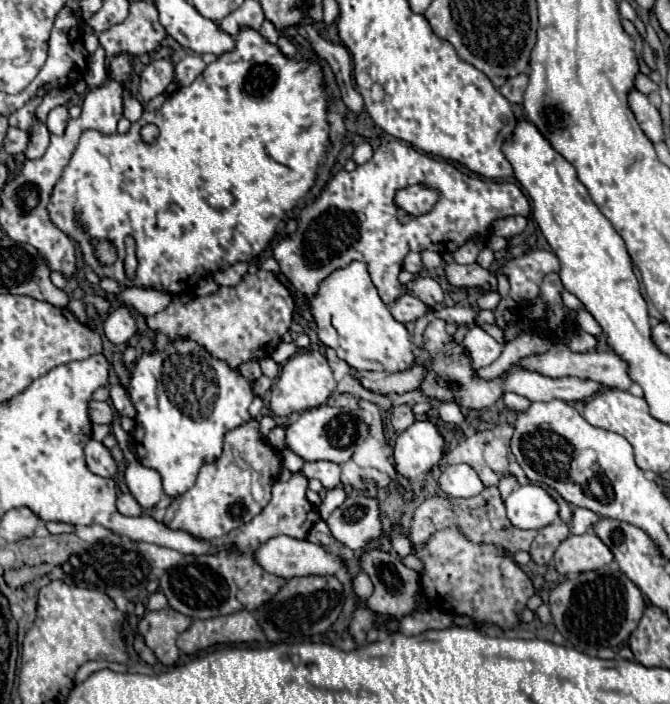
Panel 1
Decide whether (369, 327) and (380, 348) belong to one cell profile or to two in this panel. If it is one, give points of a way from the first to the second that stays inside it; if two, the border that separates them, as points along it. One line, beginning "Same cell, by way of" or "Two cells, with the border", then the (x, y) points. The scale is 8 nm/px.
Same cell, by way of (370, 338)

